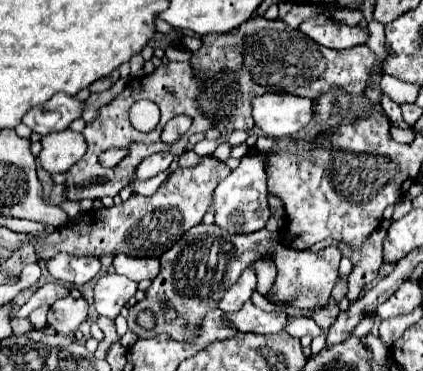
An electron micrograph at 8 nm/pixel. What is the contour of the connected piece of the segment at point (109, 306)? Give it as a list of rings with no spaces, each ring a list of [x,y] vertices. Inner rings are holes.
[[[102,275],[94,287],[94,307],[98,315],[116,319],[120,309],[136,293],[136,283],[124,275]]]

